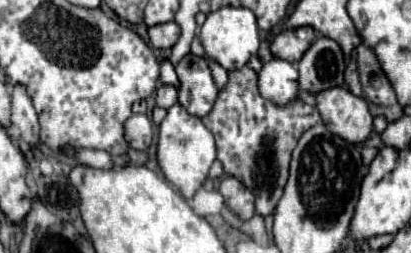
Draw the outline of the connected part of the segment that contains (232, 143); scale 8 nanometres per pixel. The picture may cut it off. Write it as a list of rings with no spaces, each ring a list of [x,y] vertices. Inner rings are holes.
[[[247,65],[229,73],[229,83],[219,91],[213,111],[203,117],[203,125],[215,137],[217,159],[223,163],[225,173],[237,177],[255,195],[255,213],[261,217],[275,211],[289,177],[291,153],[299,137],[317,123],[317,109],[301,99],[285,107],[263,99],[257,89],[257,73]]]

